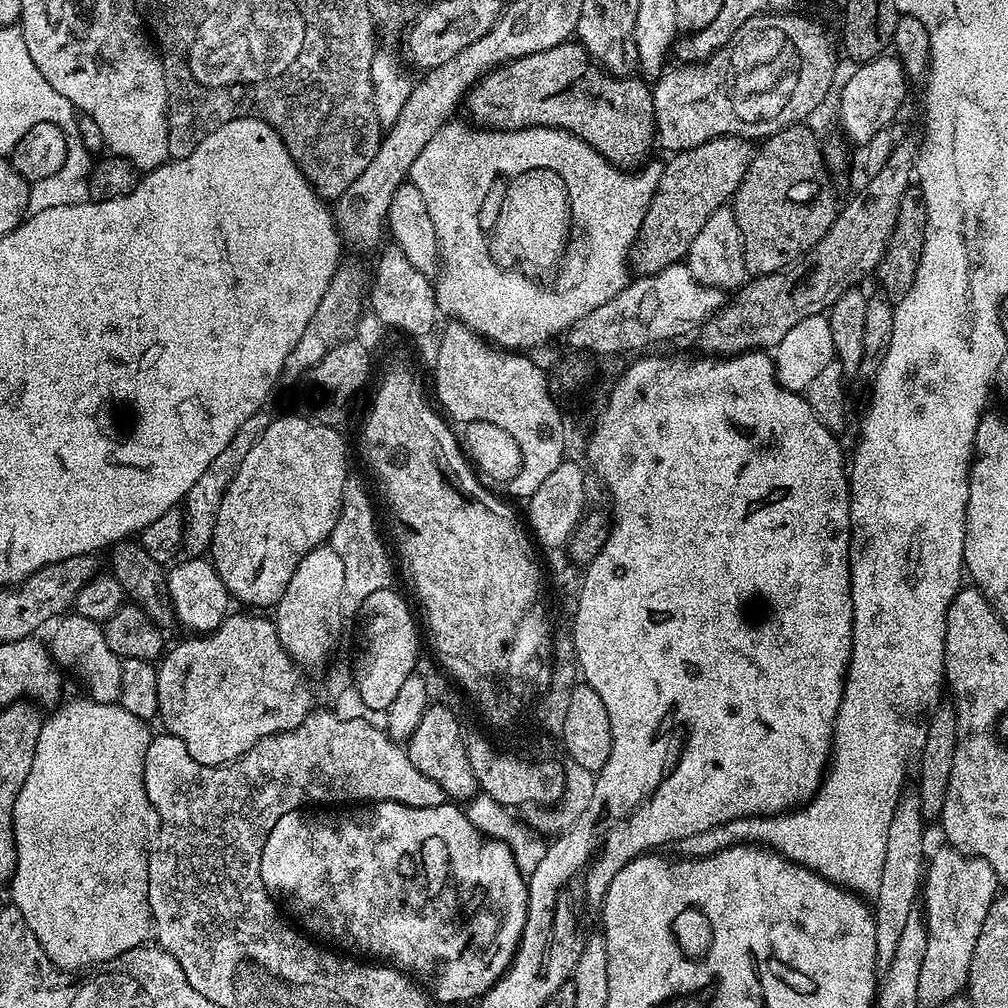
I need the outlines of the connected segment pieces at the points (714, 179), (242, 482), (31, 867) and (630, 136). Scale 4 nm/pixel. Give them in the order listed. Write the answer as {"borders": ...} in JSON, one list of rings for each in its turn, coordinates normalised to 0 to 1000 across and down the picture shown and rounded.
{"borders":[[[[713,135],[696,141],[696,145],[670,152],[664,158],[667,160],[656,166],[651,191],[641,208],[635,231],[631,233],[631,241],[625,247],[625,266],[631,274],[644,274],[653,268],[661,268],[661,264],[674,262],[682,255],[685,240],[688,240],[692,228],[700,224],[700,216],[704,216],[708,208],[719,205],[729,194],[748,154],[747,144],[742,143],[745,142],[737,135]]],[[[278,411],[268,419],[268,423],[264,423],[260,435],[248,442],[250,460],[240,456],[236,470],[228,478],[216,502],[208,545],[210,561],[231,596],[239,595],[242,598],[239,600],[254,605],[269,604],[280,593],[288,573],[292,573],[296,558],[326,535],[335,517],[341,483],[347,478],[345,444],[335,430],[333,425],[316,421],[312,415],[306,414],[305,417],[302,413]]],[[[82,692],[63,698],[55,703],[57,706],[49,714],[47,711],[41,717],[30,768],[26,768],[26,776],[22,776],[22,784],[14,796],[14,835],[18,843],[18,857],[10,874],[10,882],[12,881],[11,896],[18,903],[22,903],[26,919],[30,919],[34,931],[38,931],[42,942],[50,950],[53,961],[64,960],[63,962],[64,965],[75,966],[94,957],[104,956],[106,952],[117,950],[117,946],[130,940],[142,940],[152,932],[151,908],[147,894],[147,846],[153,836],[159,813],[143,783],[145,744],[152,731],[152,727],[147,726],[148,719],[133,712],[133,708],[129,708],[129,704],[120,702],[118,697],[102,698]]],[[[564,42],[534,54],[522,54],[522,58],[506,60],[488,68],[465,88],[462,105],[469,124],[493,131],[509,131],[512,127],[560,127],[579,138],[612,167],[627,169],[646,156],[643,154],[651,138],[647,88],[638,83],[638,78],[631,78],[630,74],[609,75],[598,70],[574,42]]]]}

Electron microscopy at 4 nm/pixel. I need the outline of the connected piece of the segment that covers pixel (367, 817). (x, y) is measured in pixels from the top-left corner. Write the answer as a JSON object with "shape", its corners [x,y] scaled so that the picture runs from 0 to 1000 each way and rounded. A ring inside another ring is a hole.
{"shape":[[[378,794],[368,800],[346,802],[349,802],[346,806],[337,806],[341,804],[295,804],[288,808],[280,808],[280,812],[272,815],[272,823],[268,823],[264,831],[264,839],[260,839],[260,875],[266,886],[277,894],[281,904],[307,930],[338,945],[348,946],[353,950],[364,950],[369,954],[380,954],[382,957],[395,960],[406,969],[416,973],[430,989],[433,987],[440,996],[456,996],[459,992],[475,993],[476,989],[489,980],[493,972],[500,967],[500,963],[508,956],[510,946],[516,938],[518,923],[522,919],[524,875],[521,866],[517,865],[512,852],[508,850],[506,842],[497,833],[489,833],[486,829],[476,828],[476,824],[466,815],[463,805],[448,796],[442,796],[438,800],[412,802],[402,798],[392,798],[386,794]]]}

